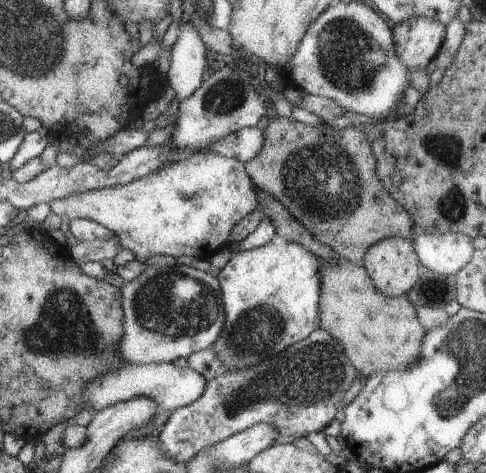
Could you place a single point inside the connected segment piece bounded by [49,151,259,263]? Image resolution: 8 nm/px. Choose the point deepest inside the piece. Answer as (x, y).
(187, 209)

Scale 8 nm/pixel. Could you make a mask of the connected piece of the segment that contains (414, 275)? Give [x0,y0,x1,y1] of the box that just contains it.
[363,237,420,298]

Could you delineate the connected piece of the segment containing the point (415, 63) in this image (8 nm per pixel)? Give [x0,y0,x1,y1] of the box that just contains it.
[392,17,446,70]

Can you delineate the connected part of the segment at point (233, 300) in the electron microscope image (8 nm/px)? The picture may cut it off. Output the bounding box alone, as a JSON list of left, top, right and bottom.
[212,233,321,369]

